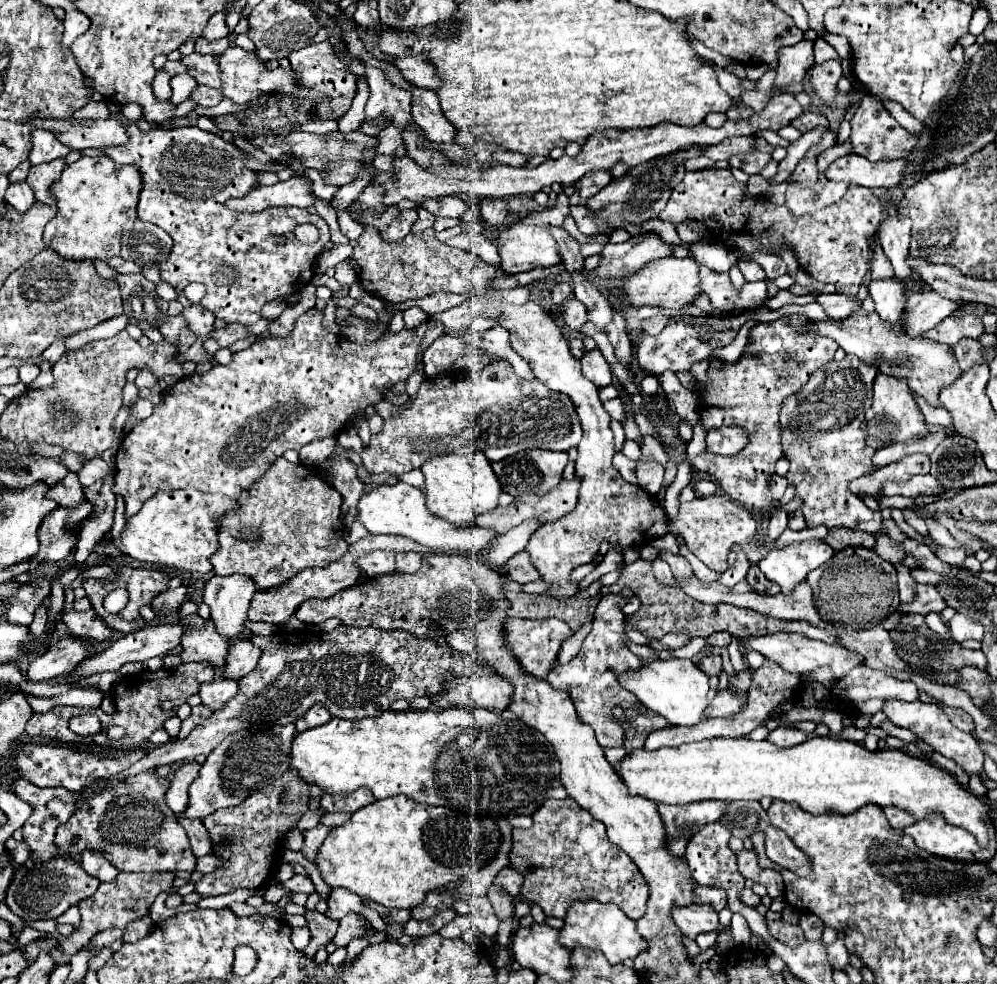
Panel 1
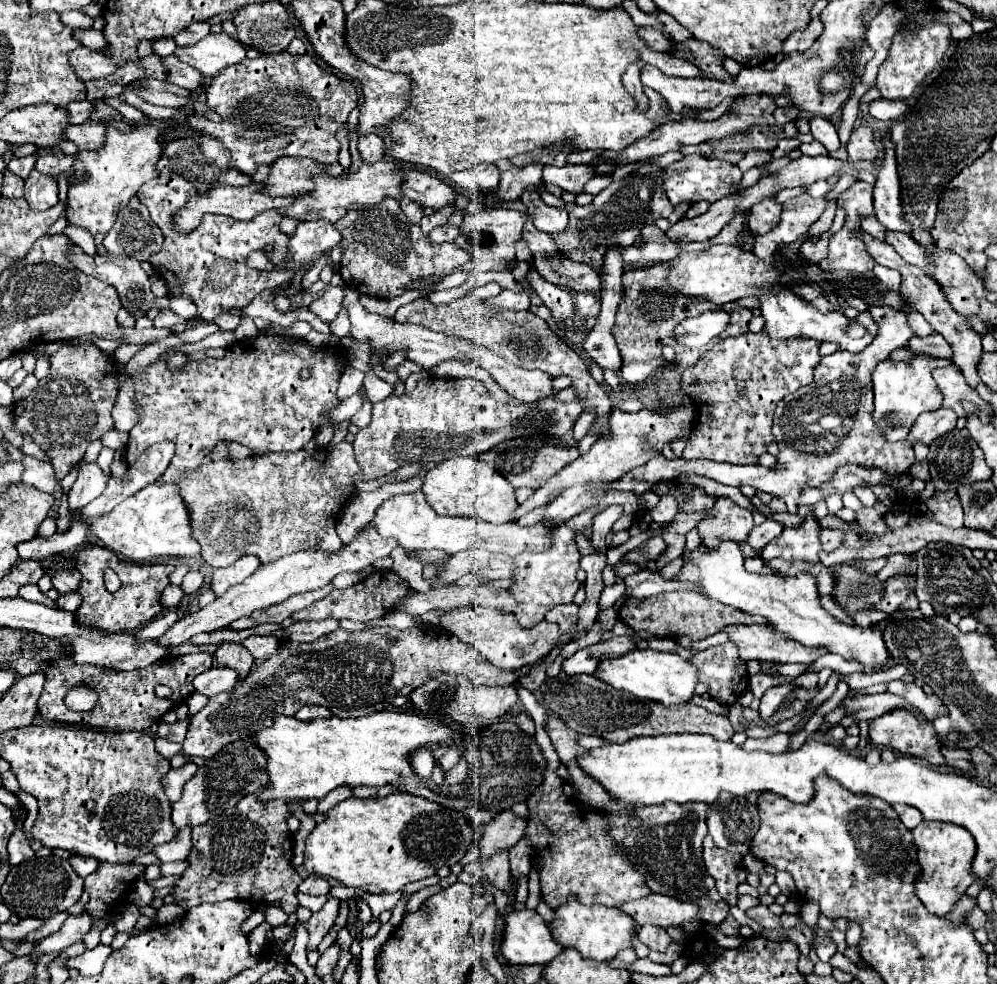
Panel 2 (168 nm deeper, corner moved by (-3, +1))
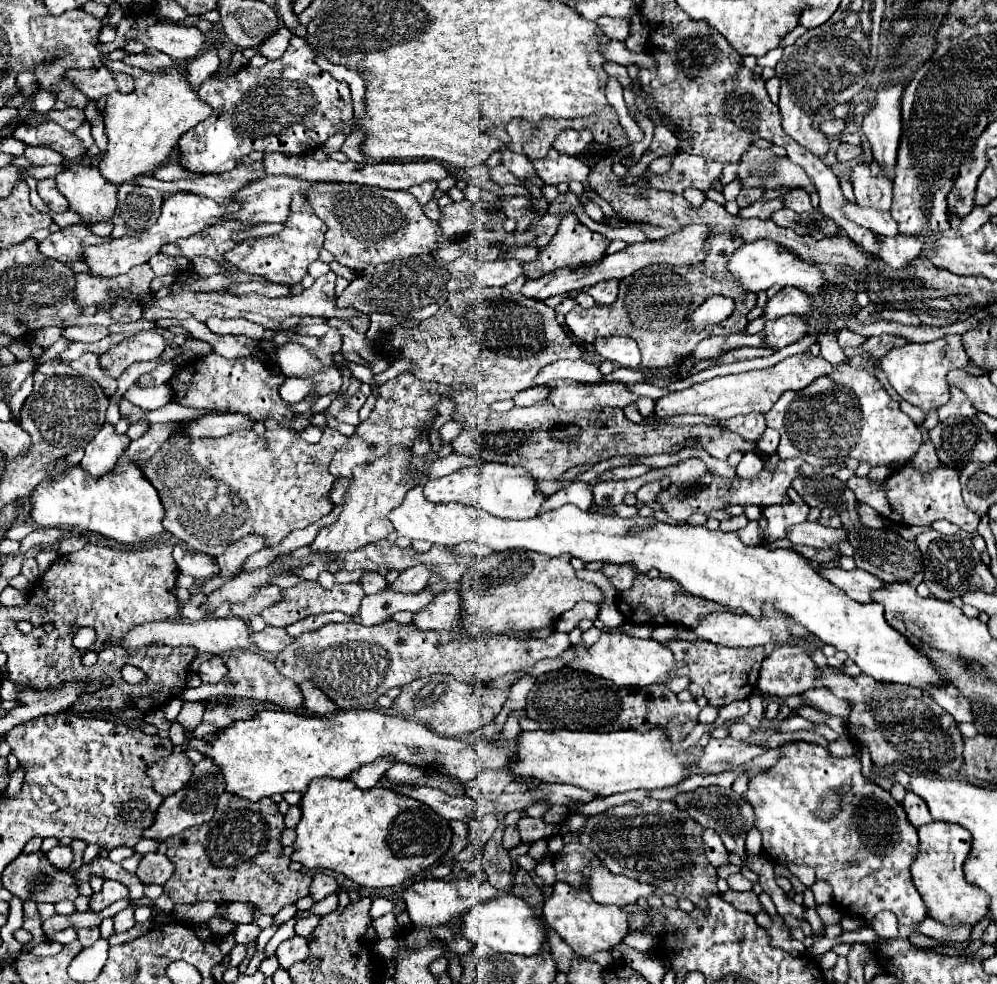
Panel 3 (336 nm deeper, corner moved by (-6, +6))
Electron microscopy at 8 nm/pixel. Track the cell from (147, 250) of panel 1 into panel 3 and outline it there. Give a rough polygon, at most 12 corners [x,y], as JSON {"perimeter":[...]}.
{"perimeter":[[118,187],[112,237],[138,237],[160,217],[162,195]]}

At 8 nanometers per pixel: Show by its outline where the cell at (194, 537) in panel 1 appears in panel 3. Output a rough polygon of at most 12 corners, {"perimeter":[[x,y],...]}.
{"perimeter":[[64,459],[32,491],[38,527],[122,545],[162,537],[142,469],[92,479]]}

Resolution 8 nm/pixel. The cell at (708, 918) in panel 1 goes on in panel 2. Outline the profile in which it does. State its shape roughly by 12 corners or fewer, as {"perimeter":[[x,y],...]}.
{"perimeter":[[665,894],[623,902],[637,924],[661,928],[699,920],[697,906]]}

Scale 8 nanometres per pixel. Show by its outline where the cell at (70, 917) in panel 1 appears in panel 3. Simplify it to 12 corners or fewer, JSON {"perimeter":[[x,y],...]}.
{"perimeter":[[73,840],[70,847],[74,851],[72,871],[83,865],[83,853],[87,843]]}

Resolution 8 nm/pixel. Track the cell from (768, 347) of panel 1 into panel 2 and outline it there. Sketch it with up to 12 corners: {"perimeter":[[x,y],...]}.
{"perimeter":[[747,332],[681,376],[699,412],[681,458],[757,464],[815,340]]}

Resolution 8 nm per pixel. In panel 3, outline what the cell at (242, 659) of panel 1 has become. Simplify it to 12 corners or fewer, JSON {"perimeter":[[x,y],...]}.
{"perimeter":[[266,627],[252,635],[262,653],[280,653],[292,637],[280,627]]}

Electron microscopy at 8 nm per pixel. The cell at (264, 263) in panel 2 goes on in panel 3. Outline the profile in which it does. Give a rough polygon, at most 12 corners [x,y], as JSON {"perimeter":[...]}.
{"perimeter":[[294,195],[282,233],[224,257],[244,273],[296,285],[318,259],[324,221]]}

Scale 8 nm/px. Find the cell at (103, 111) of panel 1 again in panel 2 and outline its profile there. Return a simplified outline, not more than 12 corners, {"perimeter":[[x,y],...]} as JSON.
{"perimeter":[[89,100],[67,106],[69,124],[83,124],[93,110]]}

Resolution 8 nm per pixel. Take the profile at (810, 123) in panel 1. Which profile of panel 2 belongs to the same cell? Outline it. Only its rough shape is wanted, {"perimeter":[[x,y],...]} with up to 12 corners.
{"perimeter":[[811,118],[811,134],[829,152],[837,150],[839,136],[829,118]]}

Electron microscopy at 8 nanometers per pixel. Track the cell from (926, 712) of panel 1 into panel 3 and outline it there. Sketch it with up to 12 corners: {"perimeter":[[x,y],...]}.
{"perimeter":[[808,689],[808,705],[834,717],[848,717],[852,705],[832,691]]}

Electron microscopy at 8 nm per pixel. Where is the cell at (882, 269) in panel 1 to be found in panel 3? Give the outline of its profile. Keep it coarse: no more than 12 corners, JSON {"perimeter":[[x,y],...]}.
{"perimeter":[[868,165],[850,173],[856,205],[888,211],[892,183]]}

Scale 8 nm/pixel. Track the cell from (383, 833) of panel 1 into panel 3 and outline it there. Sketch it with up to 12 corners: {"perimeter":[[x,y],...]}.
{"perimeter":[[312,781],[292,861],[402,885],[452,845],[428,805]]}

